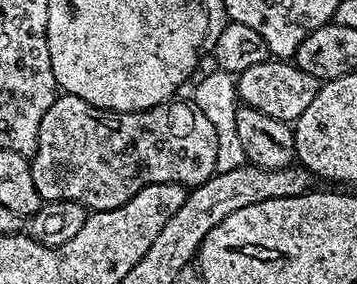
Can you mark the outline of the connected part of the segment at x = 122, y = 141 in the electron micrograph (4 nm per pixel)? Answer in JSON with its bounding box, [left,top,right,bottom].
[30,94,205,211]

